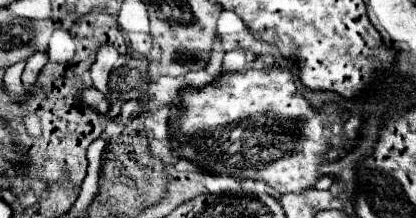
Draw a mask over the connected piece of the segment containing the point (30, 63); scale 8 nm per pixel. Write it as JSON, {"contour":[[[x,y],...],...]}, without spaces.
{"contour":[[[35,52],[35,54],[27,60],[25,70],[23,70],[23,76],[21,76],[25,90],[29,90],[29,92],[35,90],[35,82],[37,82],[39,70],[45,66],[45,62],[47,62],[47,54],[45,54],[45,52]]]}

